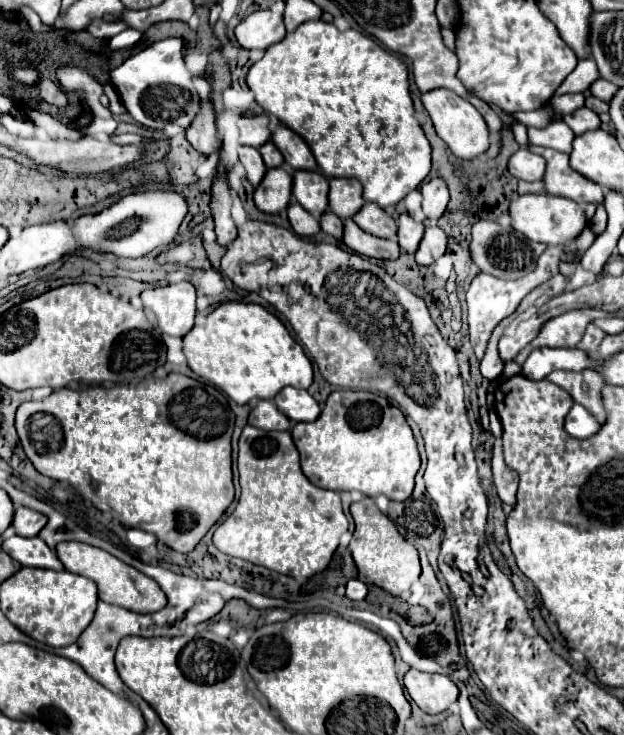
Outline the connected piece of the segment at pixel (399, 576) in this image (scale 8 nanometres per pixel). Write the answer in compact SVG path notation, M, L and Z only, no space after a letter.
M363 498L351 504L351 516L355 520L355 532L349 542L351 556L357 564L357 578L387 590L393 596L409 590L411 584L421 576L417 550L397 532L393 522L375 506L373 498Z

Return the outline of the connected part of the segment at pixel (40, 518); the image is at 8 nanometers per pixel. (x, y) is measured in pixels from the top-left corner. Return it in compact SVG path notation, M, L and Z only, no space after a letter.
M17 508L15 510L15 518L13 518L13 528L19 536L25 536L25 538L33 538L37 536L43 526L47 524L47 516L35 512L35 510L29 510L29 508Z

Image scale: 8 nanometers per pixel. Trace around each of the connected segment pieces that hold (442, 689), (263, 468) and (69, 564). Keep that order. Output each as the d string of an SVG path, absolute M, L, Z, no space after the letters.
M411 668L405 674L405 688L415 704L427 714L439 714L447 710L459 698L457 684L443 674L425 674Z
M245 426L239 438L241 498L233 514L217 526L213 544L235 558L303 580L331 562L339 536L347 532L341 498L333 490L313 486L299 466L299 452L289 432L263 432Z
M61 542L57 546L57 556L63 562L65 570L93 580L99 588L99 598L107 604L123 606L131 612L141 612L141 614L157 612L167 604L167 598L155 580L151 580L143 572L135 570L133 566L127 566L125 562L121 562L119 558L115 558L113 554L109 554L101 548L95 548L95 546L83 544L83 542Z

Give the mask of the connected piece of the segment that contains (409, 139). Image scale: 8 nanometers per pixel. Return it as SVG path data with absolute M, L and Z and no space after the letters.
M323 20L303 22L281 42L269 46L265 56L249 68L247 86L265 112L275 114L281 124L303 136L321 174L329 178L335 174L341 178L357 178L363 184L365 202L375 202L381 208L395 206L431 172L431 144L415 118L407 66L379 42L357 30L339 32L335 24Z

